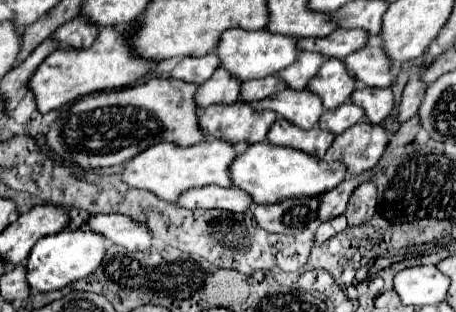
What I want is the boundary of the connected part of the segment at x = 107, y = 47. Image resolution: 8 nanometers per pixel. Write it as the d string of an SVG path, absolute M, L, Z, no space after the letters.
M103 27L95 39L95 43L89 49L81 51L67 51L67 49L57 49L53 51L31 75L29 79L29 89L35 97L37 111L47 113L51 109L57 109L69 101L77 101L85 95L99 93L105 89L121 89L129 87L141 77L145 77L151 71L151 61L141 61L139 57L133 57L127 33L125 31L115 31L113 27Z

